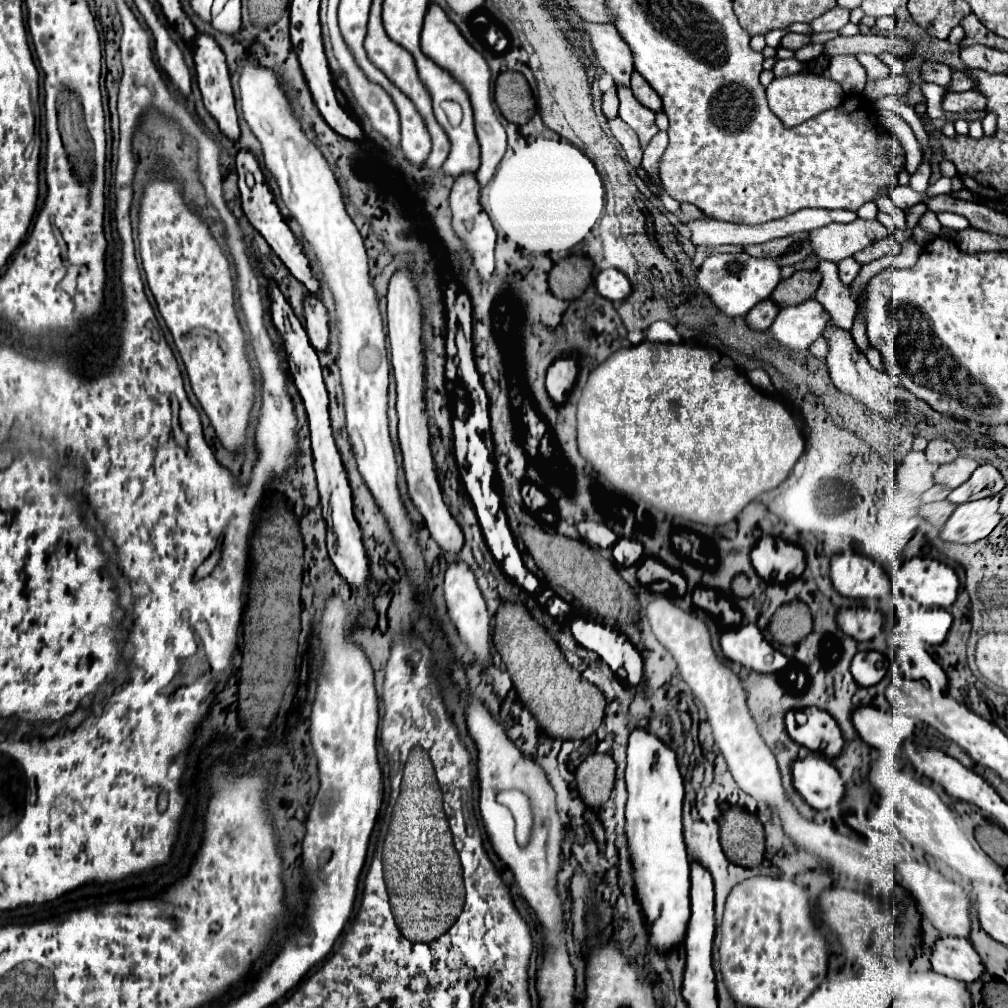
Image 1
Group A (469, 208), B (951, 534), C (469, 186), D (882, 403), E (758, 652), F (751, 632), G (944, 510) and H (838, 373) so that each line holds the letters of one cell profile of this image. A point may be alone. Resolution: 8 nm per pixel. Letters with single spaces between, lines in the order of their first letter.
A C
B
D H
E F
G

